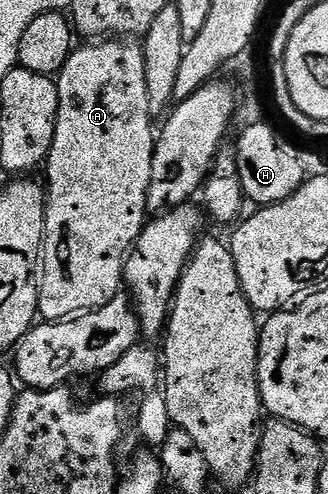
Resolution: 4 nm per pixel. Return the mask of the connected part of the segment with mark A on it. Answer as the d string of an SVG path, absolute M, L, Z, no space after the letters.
M108 38L103 42L87 43L86 46L86 48L77 47L73 51L56 80L58 114L56 115L54 142L46 161L48 184L46 183L47 200L44 205L44 247L42 249L42 275L38 280L40 290L38 312L48 322L75 318L85 312L94 312L97 308L106 306L116 296L121 295L124 284L124 263L127 262L128 254L141 232L144 231L146 223L147 188L151 185L151 160L154 158L157 137L154 135L154 130L152 134L154 117L150 110L146 90L144 49L139 43L129 42L124 38Z

